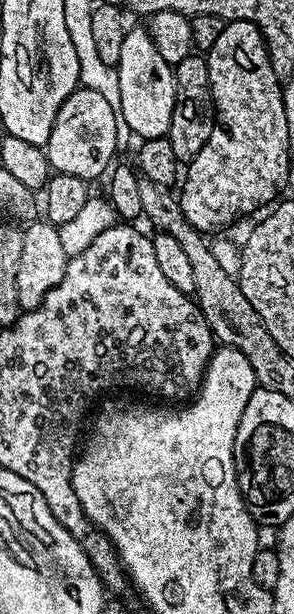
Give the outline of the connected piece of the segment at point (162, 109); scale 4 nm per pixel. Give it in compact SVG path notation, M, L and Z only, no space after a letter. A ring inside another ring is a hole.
M131 26L127 30L116 70L120 77L120 111L124 113L124 121L128 121L128 129L131 133L139 140L169 136L174 108L174 68L168 61L164 61L164 57L160 57L160 52L156 50L156 45L152 45L152 37L145 26Z

